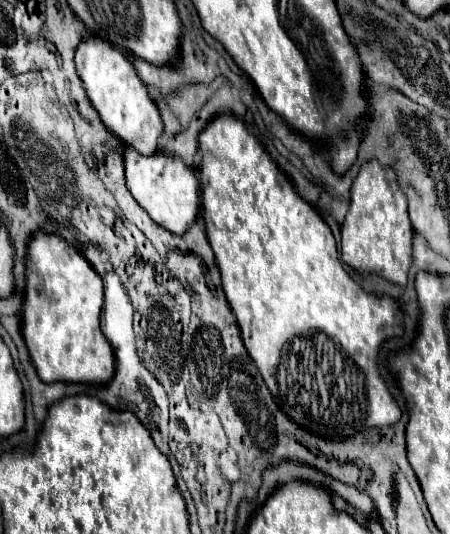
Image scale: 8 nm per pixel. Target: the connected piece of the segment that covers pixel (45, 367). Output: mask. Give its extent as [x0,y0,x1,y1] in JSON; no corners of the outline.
[22,231,114,383]

